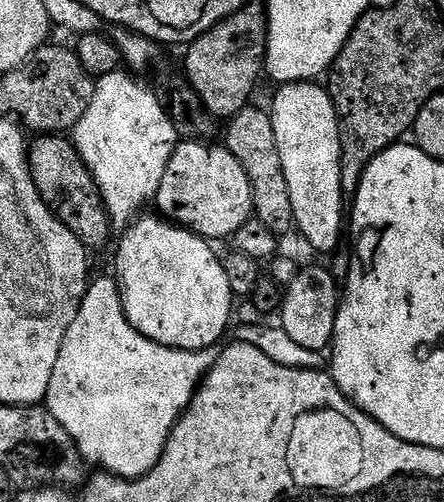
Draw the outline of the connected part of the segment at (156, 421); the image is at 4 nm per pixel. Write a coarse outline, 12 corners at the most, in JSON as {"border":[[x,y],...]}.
{"border":[[114,277],[69,324],[45,405],[84,463],[161,460],[211,350],[137,332]]}

